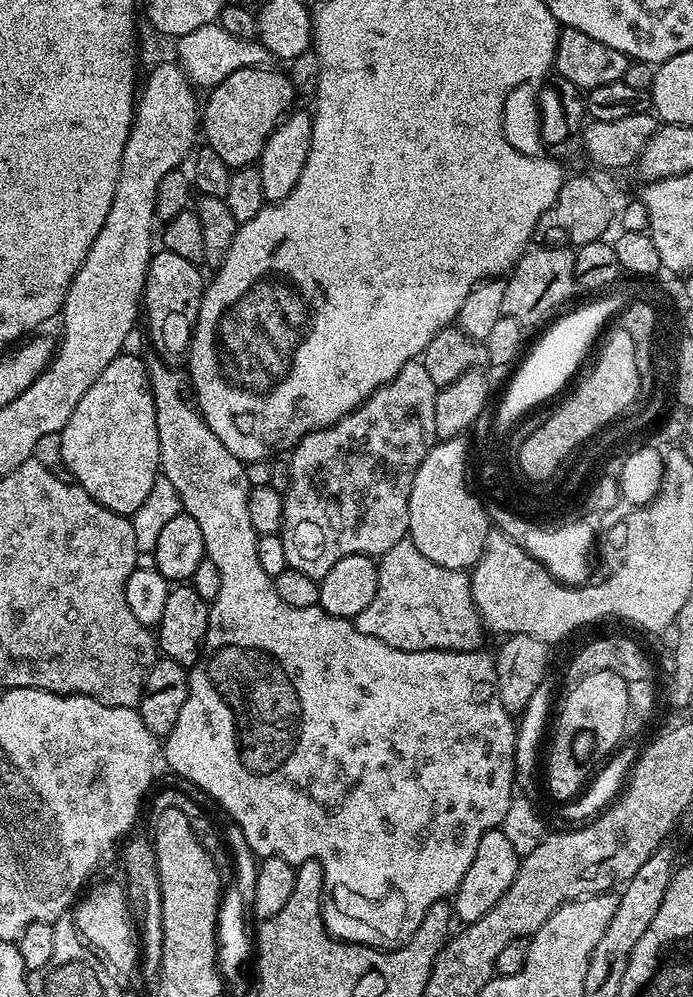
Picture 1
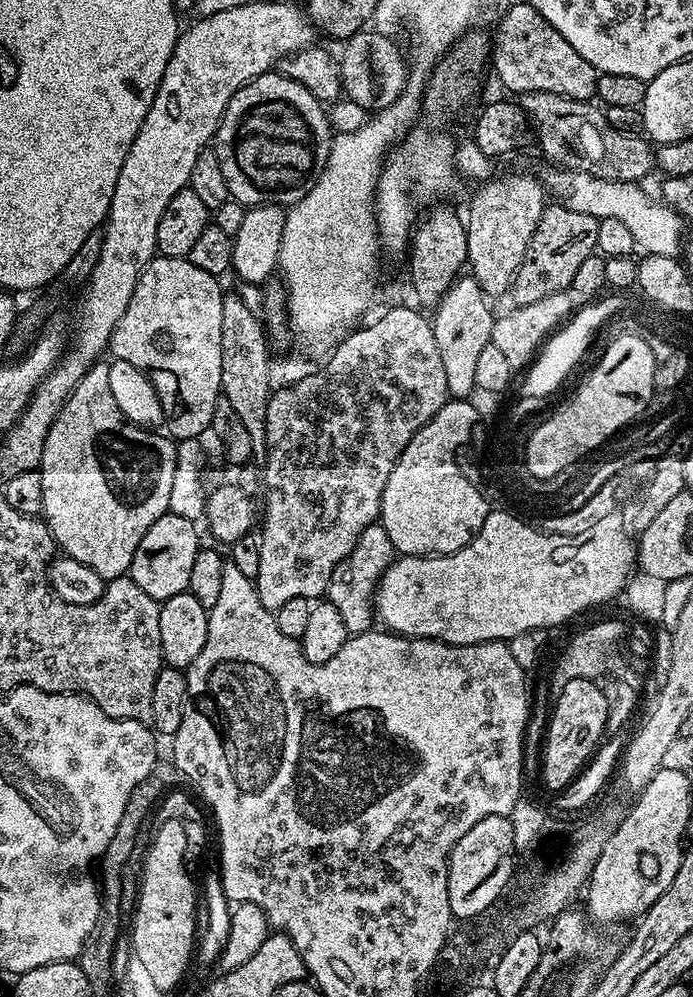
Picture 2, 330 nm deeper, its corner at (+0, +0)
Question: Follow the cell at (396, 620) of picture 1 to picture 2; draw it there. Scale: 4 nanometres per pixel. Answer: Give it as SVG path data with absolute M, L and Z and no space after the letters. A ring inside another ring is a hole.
M377 522L362 532L354 550L350 550L348 557L333 570L326 600L336 607L338 614L342 614L342 622L346 622L349 633L359 634L373 627L376 590L380 586L380 579L384 576L385 570L392 565L393 559L394 549L390 542L390 534L386 534L384 527Z

